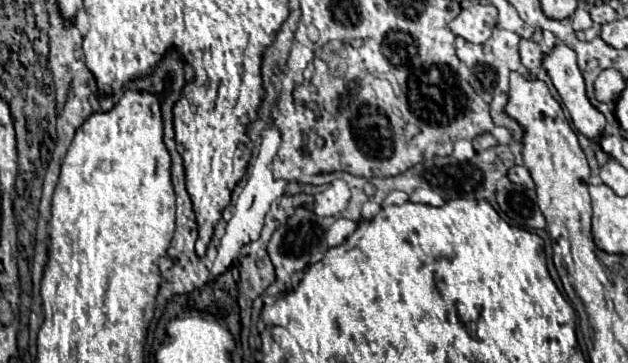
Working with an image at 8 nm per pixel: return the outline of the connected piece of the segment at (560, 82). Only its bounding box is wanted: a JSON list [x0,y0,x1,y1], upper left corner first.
[544,44,606,144]

